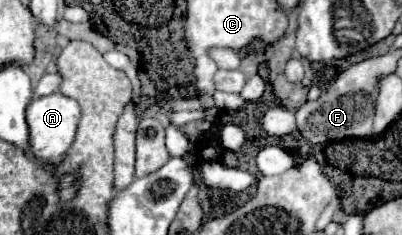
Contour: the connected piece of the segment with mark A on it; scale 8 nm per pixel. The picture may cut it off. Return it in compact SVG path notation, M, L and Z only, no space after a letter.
M61 93L33 99L25 111L27 125L29 125L29 153L37 159L59 161L75 139L79 115L81 115L81 109L77 107L77 101L69 99Z

